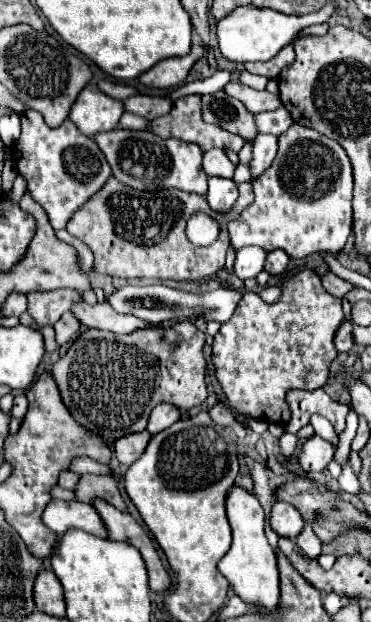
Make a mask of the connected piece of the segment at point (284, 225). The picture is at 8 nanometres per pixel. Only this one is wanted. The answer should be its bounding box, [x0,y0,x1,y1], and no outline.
[228,124,352,258]

